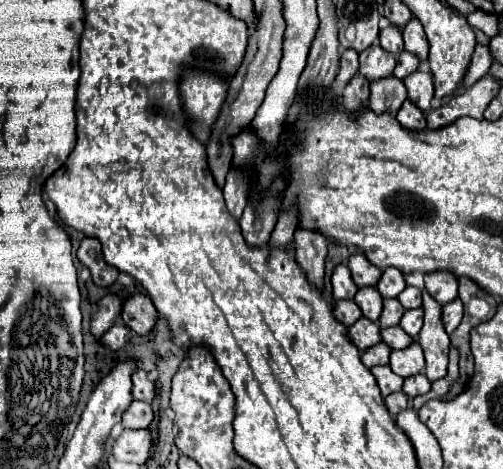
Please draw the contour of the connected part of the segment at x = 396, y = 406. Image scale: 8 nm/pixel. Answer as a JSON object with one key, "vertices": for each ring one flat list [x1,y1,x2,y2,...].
{"vertices":[[402,391,388,395,388,397,384,399,384,403,386,403,386,407,388,407,388,411,390,411,392,417,396,417,400,411,408,409,408,397,406,397]]}

